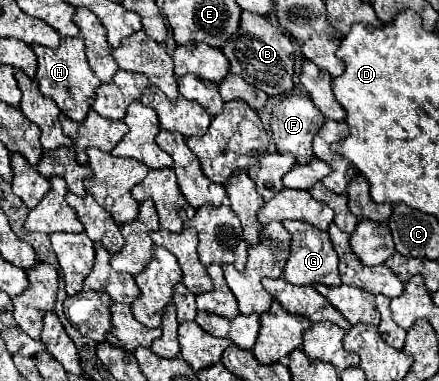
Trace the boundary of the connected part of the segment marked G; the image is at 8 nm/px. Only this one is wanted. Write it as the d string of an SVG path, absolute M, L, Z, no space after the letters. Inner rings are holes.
M283 221L283 227L289 229L289 233L293 237L291 255L285 263L283 277L293 285L315 285L315 283L323 283L329 287L341 285L341 279L337 273L337 253L333 251L333 245L331 245L327 233L315 229L313 225L309 225L305 221Z

